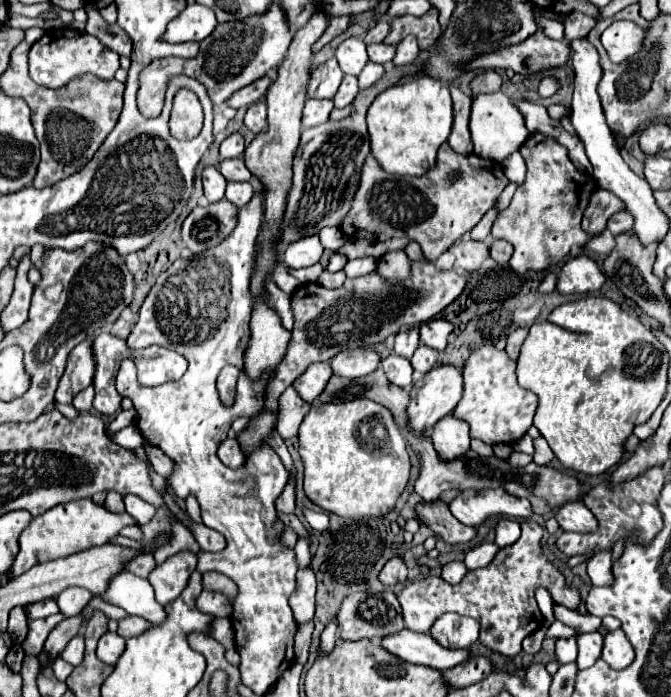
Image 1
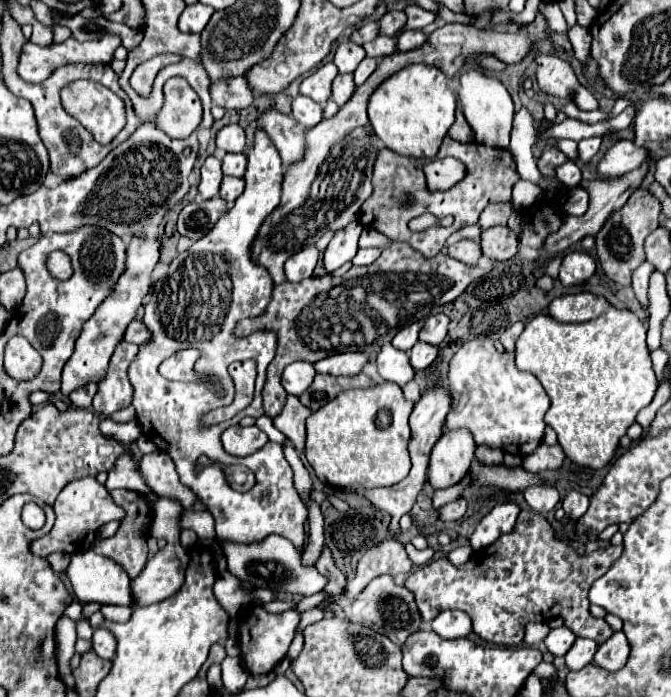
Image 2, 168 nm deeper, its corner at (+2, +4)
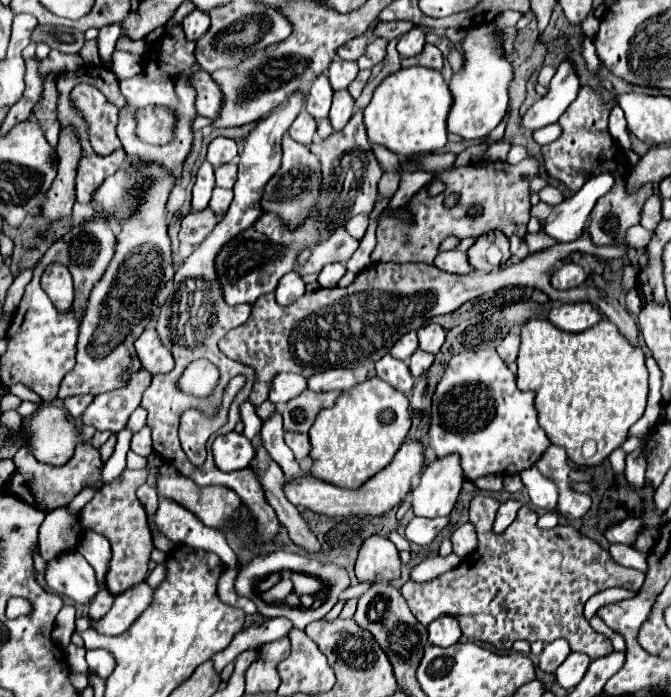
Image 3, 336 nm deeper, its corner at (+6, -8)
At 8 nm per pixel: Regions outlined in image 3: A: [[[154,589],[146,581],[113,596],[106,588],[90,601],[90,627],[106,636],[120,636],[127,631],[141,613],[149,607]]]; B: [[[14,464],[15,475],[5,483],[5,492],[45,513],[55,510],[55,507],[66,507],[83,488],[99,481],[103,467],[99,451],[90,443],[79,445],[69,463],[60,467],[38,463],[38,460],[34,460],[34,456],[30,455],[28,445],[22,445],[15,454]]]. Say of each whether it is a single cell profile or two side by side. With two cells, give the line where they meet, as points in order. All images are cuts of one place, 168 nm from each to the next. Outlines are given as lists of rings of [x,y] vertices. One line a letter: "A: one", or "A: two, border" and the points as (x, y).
A: two, border (114, 596), (111, 607), (102, 616), (90, 619)
B: one

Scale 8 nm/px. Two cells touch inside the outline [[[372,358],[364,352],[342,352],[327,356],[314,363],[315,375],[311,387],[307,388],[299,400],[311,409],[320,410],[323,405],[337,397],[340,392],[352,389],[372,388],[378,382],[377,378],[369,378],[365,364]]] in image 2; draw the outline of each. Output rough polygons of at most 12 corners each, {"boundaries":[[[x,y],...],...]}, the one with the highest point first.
{"boundaries":[[[342,352],[314,363],[318,374],[356,376],[372,358]],[[316,374],[299,400],[320,410],[340,392],[372,388],[377,378]]]}

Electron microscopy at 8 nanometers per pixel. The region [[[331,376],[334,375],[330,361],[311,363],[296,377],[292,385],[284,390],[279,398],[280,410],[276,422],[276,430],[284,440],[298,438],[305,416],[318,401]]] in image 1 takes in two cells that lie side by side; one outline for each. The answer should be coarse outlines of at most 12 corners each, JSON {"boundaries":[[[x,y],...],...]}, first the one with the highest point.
{"boundaries":[[[330,361],[309,364],[292,385],[314,404],[334,375]],[[289,385],[279,398],[277,432],[298,438],[313,404]]]}

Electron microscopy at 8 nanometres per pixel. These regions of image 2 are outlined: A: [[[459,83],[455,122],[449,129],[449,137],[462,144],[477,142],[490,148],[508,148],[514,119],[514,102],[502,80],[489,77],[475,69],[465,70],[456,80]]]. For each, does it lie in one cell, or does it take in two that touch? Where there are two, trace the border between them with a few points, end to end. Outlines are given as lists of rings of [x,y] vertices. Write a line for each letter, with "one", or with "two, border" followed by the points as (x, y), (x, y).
A: two, border (457, 102), (461, 107), (467, 124), (473, 132), (474, 140)

